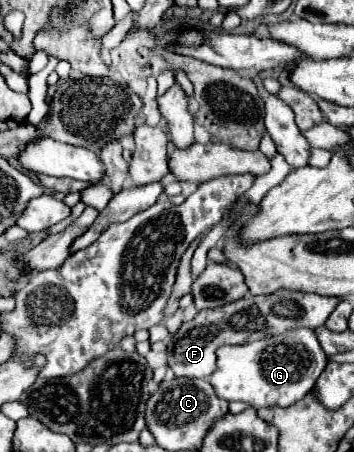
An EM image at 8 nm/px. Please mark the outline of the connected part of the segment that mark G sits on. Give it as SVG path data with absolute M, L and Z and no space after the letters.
M298 329L298 331L286 331L286 335L274 335L270 339L258 339L254 343L244 345L226 345L218 349L218 361L216 371L210 375L210 385L214 387L216 395L224 401L246 401L260 407L288 407L296 401L300 401L318 381L318 375L324 371L328 359L318 343L318 333L310 329Z

